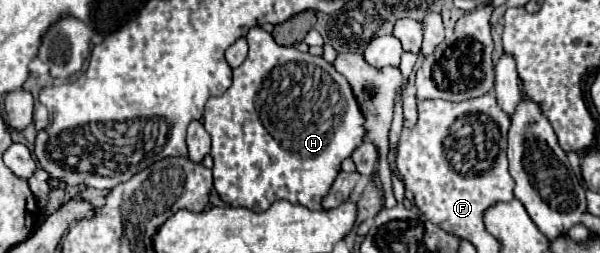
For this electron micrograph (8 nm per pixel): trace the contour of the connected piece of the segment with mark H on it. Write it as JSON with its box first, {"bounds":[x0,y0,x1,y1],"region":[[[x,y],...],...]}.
{"bounds":[203,26,365,212],"region":[[[255,26],[247,32],[247,42],[249,42],[249,54],[247,54],[247,60],[233,70],[233,84],[229,86],[229,90],[221,96],[215,96],[211,98],[207,104],[205,104],[205,114],[203,114],[203,124],[205,124],[205,130],[209,132],[211,136],[211,156],[213,156],[213,186],[219,194],[219,198],[229,204],[229,206],[243,206],[243,208],[249,208],[253,212],[265,212],[273,202],[277,200],[287,200],[291,204],[299,204],[299,206],[305,206],[309,210],[317,210],[321,208],[321,200],[323,196],[329,192],[335,176],[339,174],[341,170],[341,162],[345,158],[349,158],[353,154],[353,150],[365,140],[365,116],[363,116],[363,110],[349,86],[349,82],[333,68],[333,64],[325,62],[323,56],[311,56],[311,54],[303,54],[299,52],[295,46],[279,46],[271,34],[267,34],[263,28]]]}

